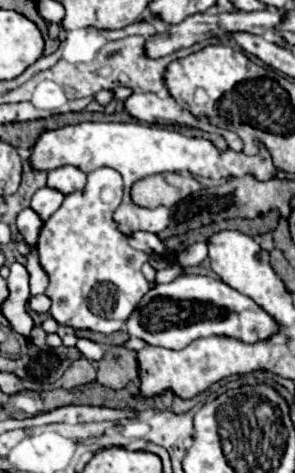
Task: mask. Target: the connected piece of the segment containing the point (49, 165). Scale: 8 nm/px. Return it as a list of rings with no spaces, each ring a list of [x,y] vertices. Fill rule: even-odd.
[[[141,121],[121,122],[83,122],[78,125],[66,125],[54,131],[44,131],[34,147],[30,149],[30,165],[36,171],[52,171],[64,165],[74,165],[82,173],[90,173],[100,167],[112,167],[118,173],[122,173],[124,179],[124,199],[120,207],[114,211],[114,221],[118,225],[118,231],[124,235],[132,235],[134,231],[148,231],[150,223],[154,223],[154,215],[150,209],[142,209],[132,203],[130,199],[130,187],[134,181],[144,179],[148,175],[164,173],[164,171],[176,171],[176,173],[190,173],[198,177],[242,177],[242,175],[254,175],[260,181],[270,179],[274,169],[268,169],[272,165],[268,153],[258,153],[254,157],[248,157],[244,153],[236,153],[232,149],[220,153],[210,141],[206,139],[194,139],[184,137],[174,126],[162,126]]]

